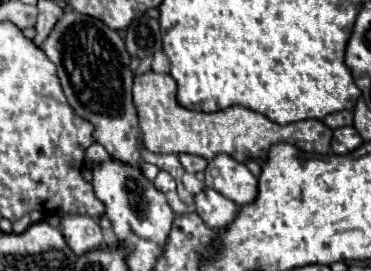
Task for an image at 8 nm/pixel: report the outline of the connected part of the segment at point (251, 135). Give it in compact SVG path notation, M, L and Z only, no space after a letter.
M148 72L134 78L134 104L140 118L142 146L152 152L162 154L196 154L212 160L218 154L228 154L238 162L254 158L264 164L268 150L278 142L288 142L306 154L326 154L330 152L332 130L322 120L302 120L280 126L266 116L248 110L244 106L232 106L214 114L204 114L196 110L186 110L176 100L176 80L170 74Z

